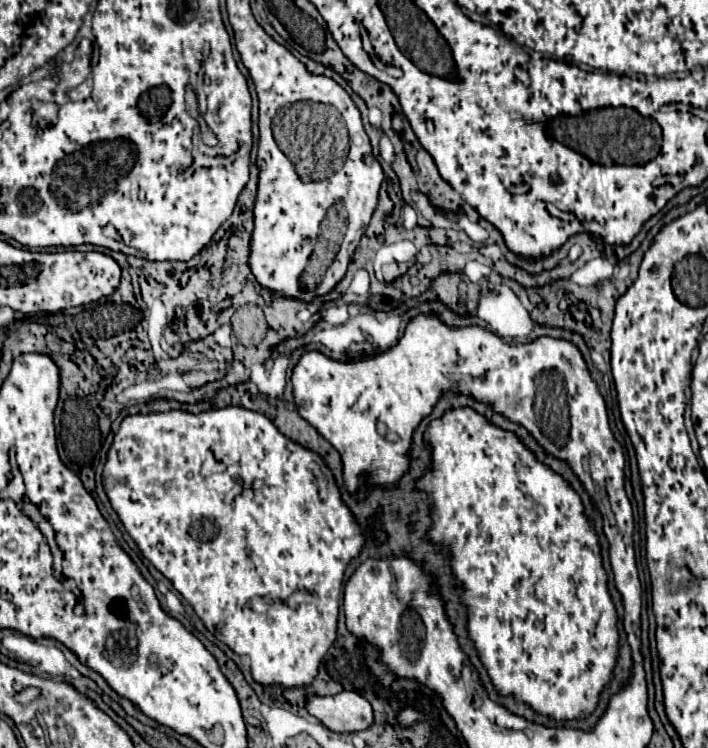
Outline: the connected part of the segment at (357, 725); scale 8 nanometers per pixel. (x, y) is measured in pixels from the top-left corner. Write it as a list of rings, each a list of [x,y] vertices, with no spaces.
[[[340,692],[328,698],[310,698],[308,712],[326,728],[342,732],[360,732],[374,726],[374,710],[358,692]]]

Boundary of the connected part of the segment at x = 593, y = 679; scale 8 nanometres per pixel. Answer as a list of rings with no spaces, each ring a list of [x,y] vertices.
[[[470,408],[464,410],[450,410],[444,414],[442,420],[436,420],[430,424],[426,438],[432,444],[432,470],[426,474],[418,486],[426,492],[432,494],[434,498],[434,512],[438,518],[434,520],[434,526],[430,530],[430,538],[442,544],[448,544],[452,552],[452,568],[458,576],[458,580],[464,584],[464,604],[468,606],[468,630],[470,638],[474,640],[480,658],[484,666],[488,668],[490,680],[494,682],[496,690],[504,696],[514,694],[520,702],[530,704],[536,712],[548,714],[554,720],[572,720],[572,718],[586,718],[588,714],[596,708],[598,694],[602,692],[604,684],[610,680],[610,672],[616,664],[618,656],[618,630],[616,630],[616,610],[608,594],[608,576],[602,568],[602,556],[600,556],[600,546],[598,538],[594,534],[592,524],[584,516],[584,506],[580,496],[550,468],[540,464],[534,454],[522,446],[522,442],[510,434],[510,432],[500,432],[492,428],[488,422],[482,420],[482,416],[474,414]]]

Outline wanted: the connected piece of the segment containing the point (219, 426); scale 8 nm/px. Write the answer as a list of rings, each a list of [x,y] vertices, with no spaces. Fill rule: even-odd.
[[[228,406],[228,408],[222,408],[222,410],[208,410],[208,412],[202,412],[202,414],[190,414],[190,412],[180,412],[180,410],[178,412],[166,412],[166,414],[146,414],[146,416],[136,414],[136,416],[124,418],[122,424],[120,424],[120,432],[116,434],[116,440],[114,440],[110,452],[108,452],[102,482],[104,482],[104,490],[110,498],[112,508],[120,516],[126,532],[138,544],[140,552],[156,566],[156,570],[160,570],[174,584],[174,588],[194,608],[194,612],[204,622],[204,626],[220,642],[230,646],[230,650],[234,650],[238,656],[248,656],[250,658],[252,678],[258,684],[262,684],[262,686],[284,686],[284,688],[304,688],[304,686],[310,686],[314,682],[314,678],[318,676],[320,662],[324,660],[328,648],[336,640],[344,570],[346,570],[348,562],[354,556],[358,556],[358,552],[364,544],[364,536],[362,536],[360,526],[356,524],[352,512],[344,506],[344,502],[340,498],[340,492],[334,484],[332,472],[326,468],[326,464],[322,462],[322,458],[318,454],[314,454],[314,452],[302,448],[300,444],[292,442],[290,438],[286,438],[272,424],[272,420],[268,420],[264,414],[252,412],[252,410],[246,410],[246,408],[238,408],[238,406]],[[206,452],[212,452],[216,462],[224,464],[222,472],[216,472],[216,474],[210,474],[210,476],[200,474],[202,464],[206,460]],[[318,486],[326,486],[326,500],[320,500]],[[252,596],[264,596],[268,602],[272,602],[272,606],[268,608],[266,614],[258,614],[256,610],[252,610],[252,606],[250,606]]]

